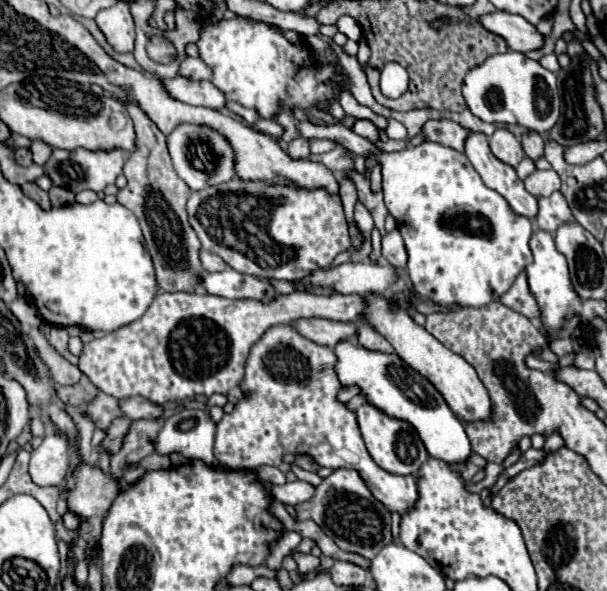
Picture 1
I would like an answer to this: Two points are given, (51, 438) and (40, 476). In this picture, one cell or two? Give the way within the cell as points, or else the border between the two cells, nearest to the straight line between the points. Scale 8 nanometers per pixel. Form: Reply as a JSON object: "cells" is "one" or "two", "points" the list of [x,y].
{"cells":"one","points":[[43,457]]}

